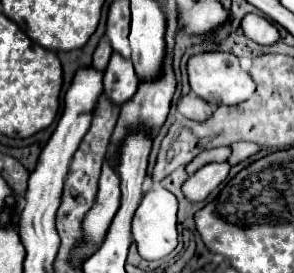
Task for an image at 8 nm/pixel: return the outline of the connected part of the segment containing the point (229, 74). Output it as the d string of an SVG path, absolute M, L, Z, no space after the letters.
M201 53L189 59L189 85L191 91L201 97L203 101L207 101L211 107L219 107L219 105L239 105L243 101L247 101L253 91L255 91L255 83L251 79L251 75L241 67L239 59L233 53Z

